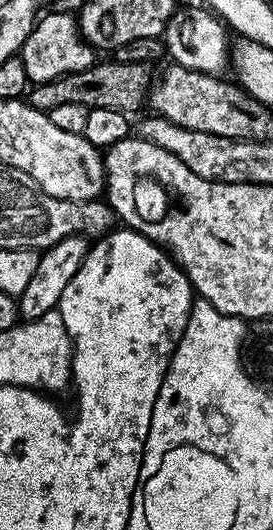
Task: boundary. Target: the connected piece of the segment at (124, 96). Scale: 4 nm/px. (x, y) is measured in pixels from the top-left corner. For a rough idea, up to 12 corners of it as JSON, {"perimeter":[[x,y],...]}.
{"perimeter":[[110,59],[33,85],[27,104],[111,107],[133,115],[151,88],[149,65]]}

